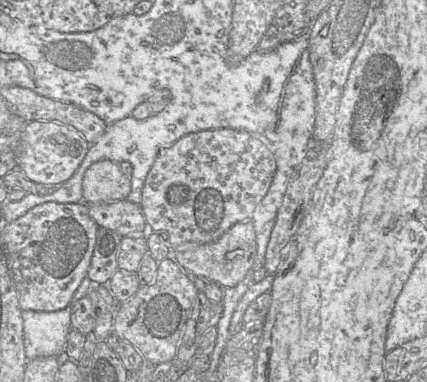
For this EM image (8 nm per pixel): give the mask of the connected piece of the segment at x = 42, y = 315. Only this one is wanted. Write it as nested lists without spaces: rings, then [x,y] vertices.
[[[85,276],[67,307],[52,312],[22,310],[25,354],[28,360],[48,356],[64,357],[72,329],[72,308],[89,292],[90,279]]]

